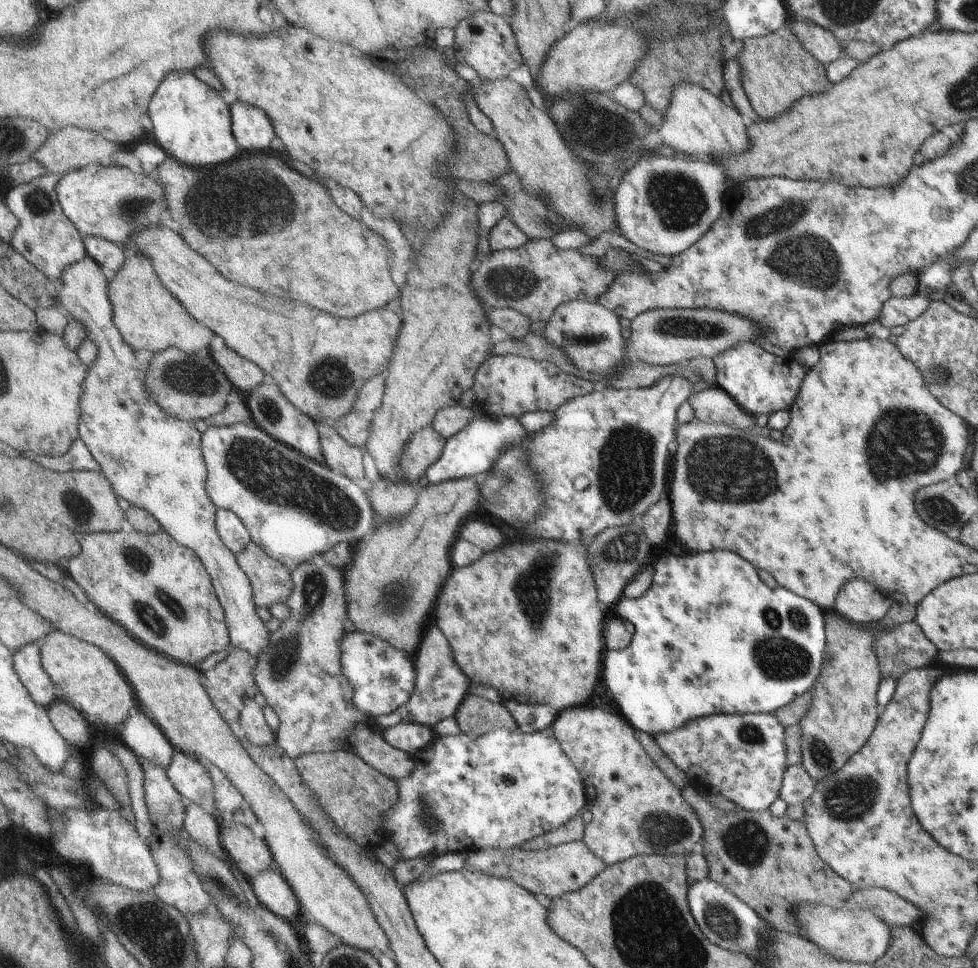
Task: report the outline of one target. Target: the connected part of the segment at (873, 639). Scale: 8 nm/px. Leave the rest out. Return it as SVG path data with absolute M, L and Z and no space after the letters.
M895 601L884 618L870 623L869 627L863 627L861 623L854 623L846 619L836 610L829 611L827 661L822 672L816 680L815 687L811 689L812 702L809 704L809 712L802 718L802 760L801 765L813 778L814 782L828 778L830 772L840 771L846 762L870 739L878 720L880 720L880 707L876 702L876 691L879 689L879 682L882 679L881 665L876 651L877 636L887 628L897 627L897 624L914 620L916 607L914 604L898 603Z

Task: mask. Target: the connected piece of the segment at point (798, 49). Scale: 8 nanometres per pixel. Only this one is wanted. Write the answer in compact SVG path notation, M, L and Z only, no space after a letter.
M787 27L764 36L743 39L742 51L735 57L742 65L742 84L755 112L765 122L782 116L806 95L828 90L828 70L805 48Z

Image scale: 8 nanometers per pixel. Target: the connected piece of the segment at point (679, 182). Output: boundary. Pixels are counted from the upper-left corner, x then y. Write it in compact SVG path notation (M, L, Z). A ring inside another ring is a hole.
M672 154L670 157L648 155L640 158L622 176L617 187L614 210L617 230L652 254L680 255L693 246L722 216L724 192L737 181L730 179L716 164Z

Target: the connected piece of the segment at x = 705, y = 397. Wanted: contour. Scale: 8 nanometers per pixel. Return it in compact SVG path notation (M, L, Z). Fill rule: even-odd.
M719 386L694 392L687 400L694 409L694 416L706 422L722 423L739 429L755 429L754 417Z

